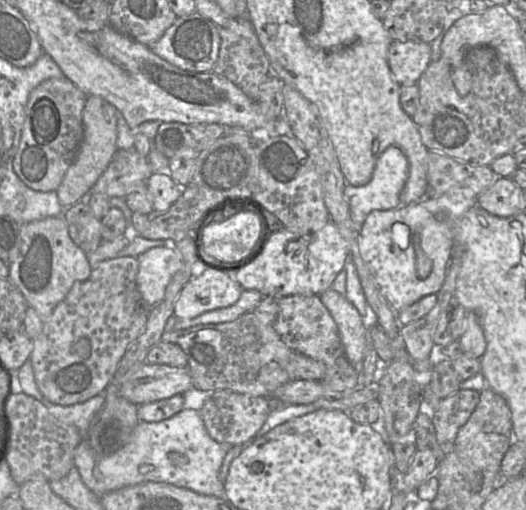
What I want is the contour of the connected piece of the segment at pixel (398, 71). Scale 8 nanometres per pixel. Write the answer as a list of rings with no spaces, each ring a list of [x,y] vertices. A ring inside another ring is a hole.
[[[392,41],[388,49],[388,64],[394,80],[400,86],[417,84],[431,62],[431,45],[415,41]]]

